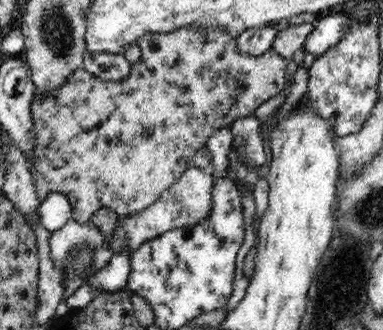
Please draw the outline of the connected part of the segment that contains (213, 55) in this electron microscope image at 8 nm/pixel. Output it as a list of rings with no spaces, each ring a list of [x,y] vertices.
[[[185,25],[167,32],[147,31],[136,40],[137,48],[141,55],[137,62],[131,63],[131,72],[123,80],[107,81],[90,74],[83,68],[75,70],[65,84],[59,85],[55,90],[55,96],[34,94],[31,100],[31,120],[35,127],[35,142],[30,154],[30,171],[34,179],[35,197],[39,203],[43,202],[49,194],[57,192],[64,194],[71,204],[72,217],[79,222],[87,222],[91,215],[101,206],[109,207],[120,216],[127,216],[145,210],[151,206],[188,168],[193,166],[196,152],[206,147],[206,143],[216,130],[232,129],[237,118],[250,117],[263,103],[277,97],[284,90],[287,73],[287,60],[275,52],[274,48],[266,50],[257,56],[245,54],[239,49],[237,37],[225,27],[205,27],[205,25]]]

